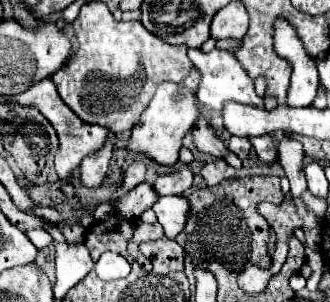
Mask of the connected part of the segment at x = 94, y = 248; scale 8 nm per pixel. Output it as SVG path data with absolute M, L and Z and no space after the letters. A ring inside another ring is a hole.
M111 215L107 221L95 223L85 237L93 261L109 249L127 257L127 244L133 236L133 221L121 215Z

